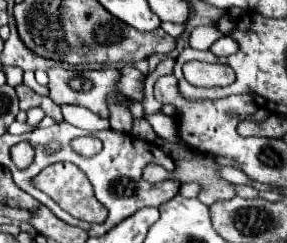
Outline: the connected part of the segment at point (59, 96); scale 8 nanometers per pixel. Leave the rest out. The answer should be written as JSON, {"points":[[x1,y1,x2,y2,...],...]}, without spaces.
{"points":[[49,68,49,90,51,100,55,104,79,104,99,114,101,118,109,116,105,96,109,92,117,92,115,82,119,78,119,70,101,68,101,70,65,70,65,68]]}

